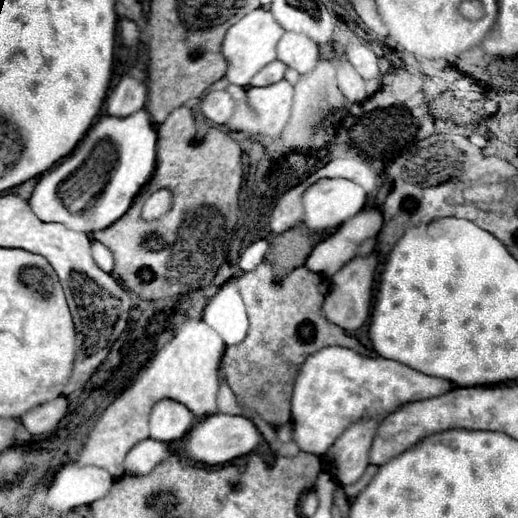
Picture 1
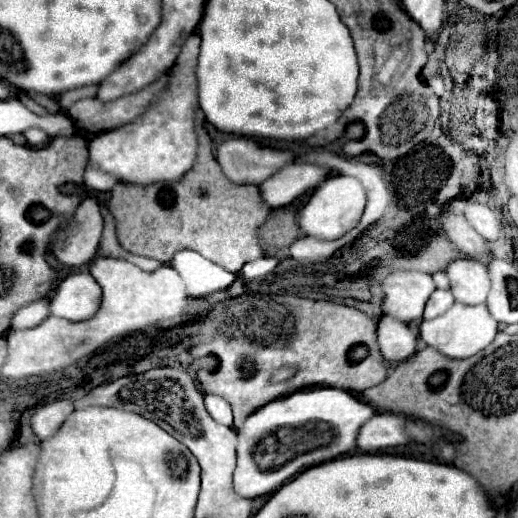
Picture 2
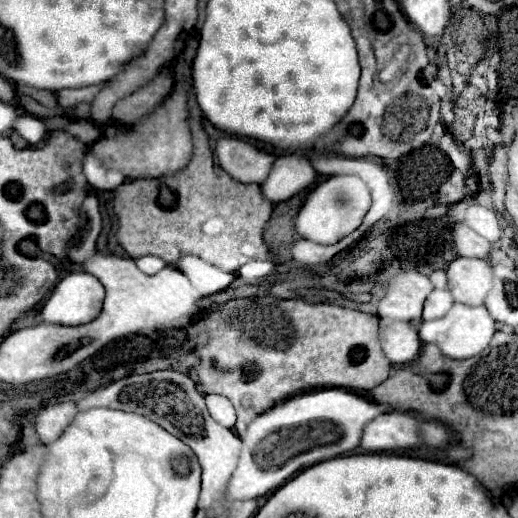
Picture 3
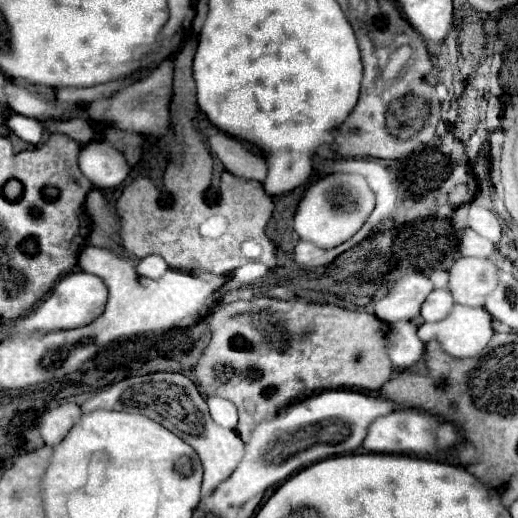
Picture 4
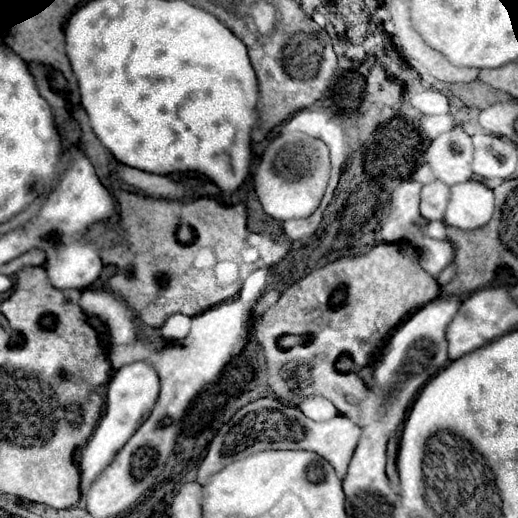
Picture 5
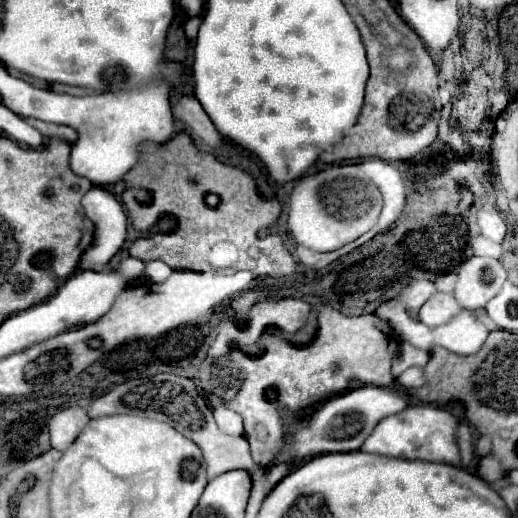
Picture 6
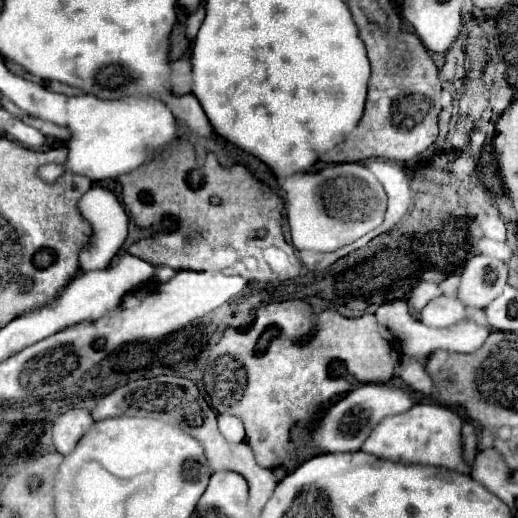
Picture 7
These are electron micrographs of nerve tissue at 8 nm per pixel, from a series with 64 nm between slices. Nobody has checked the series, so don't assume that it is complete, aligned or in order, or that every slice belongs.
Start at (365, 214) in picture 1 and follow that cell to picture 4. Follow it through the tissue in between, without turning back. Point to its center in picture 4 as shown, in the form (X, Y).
(277, 64)

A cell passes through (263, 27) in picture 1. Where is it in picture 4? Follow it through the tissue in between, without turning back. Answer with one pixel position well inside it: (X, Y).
(467, 330)

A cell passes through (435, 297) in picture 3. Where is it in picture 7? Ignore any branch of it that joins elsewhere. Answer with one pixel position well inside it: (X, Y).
(445, 312)

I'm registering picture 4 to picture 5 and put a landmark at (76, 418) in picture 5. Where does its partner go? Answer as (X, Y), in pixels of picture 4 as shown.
(18, 289)

